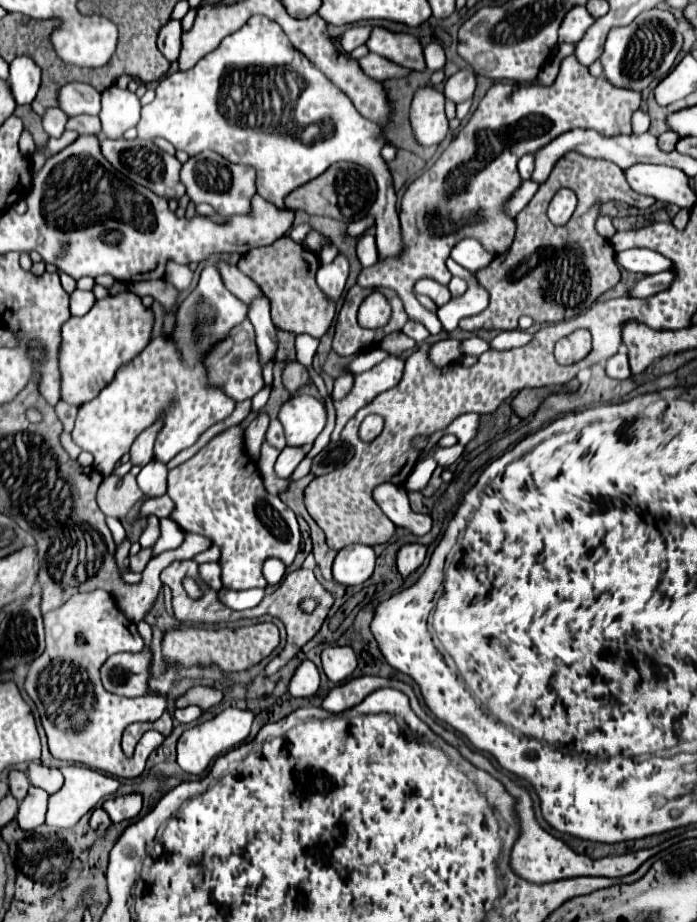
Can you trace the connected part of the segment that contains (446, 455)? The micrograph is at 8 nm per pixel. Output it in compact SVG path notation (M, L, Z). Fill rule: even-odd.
M451 446L451 448L437 448L435 450L435 454L433 454L433 458L439 462L439 466L449 466L449 464L453 464L459 456L463 454L463 446Z

